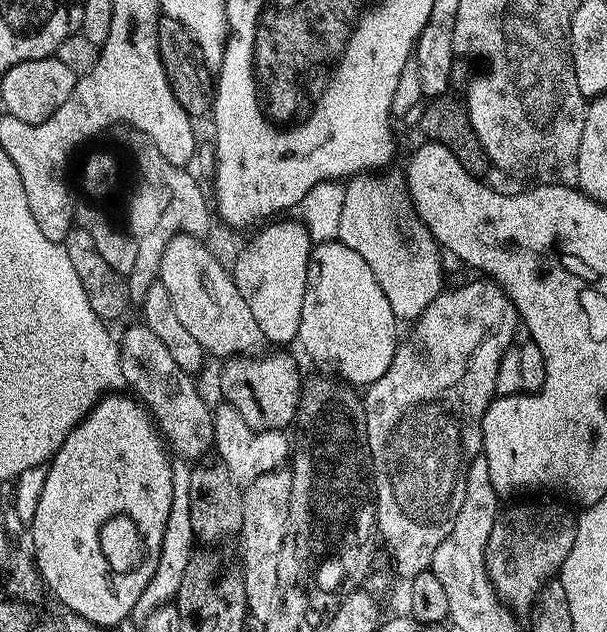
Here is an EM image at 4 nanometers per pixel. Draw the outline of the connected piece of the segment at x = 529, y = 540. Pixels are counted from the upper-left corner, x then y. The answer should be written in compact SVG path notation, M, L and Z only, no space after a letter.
M515 506L507 511L502 511L496 518L493 531L489 534L487 547L485 548L485 564L487 574L495 584L495 591L499 597L508 603L512 611L530 611L535 604L535 597L541 592L541 588L547 582L552 581L558 575L560 566L563 565L565 556L569 556L569 548L573 548L576 539L577 518L567 509L559 506Z

